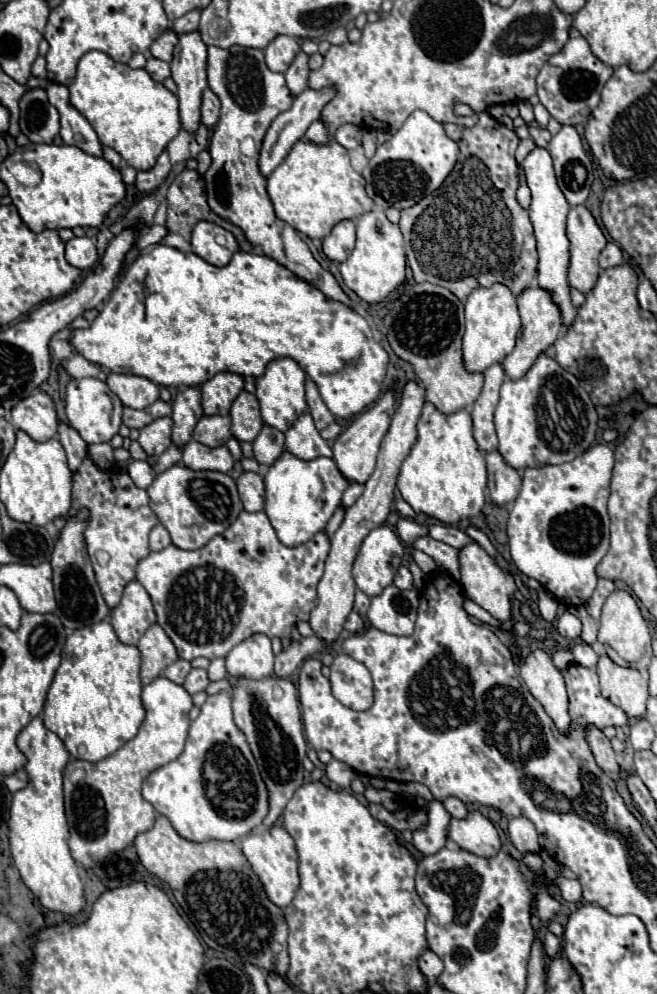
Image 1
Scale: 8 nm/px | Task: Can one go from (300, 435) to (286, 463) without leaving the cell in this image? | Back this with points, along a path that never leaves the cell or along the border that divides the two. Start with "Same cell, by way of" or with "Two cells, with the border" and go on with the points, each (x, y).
Two cells, with the border (285, 450), (290, 451), (292, 455), (295, 455), (300, 459), (305, 459), (306, 461), (316, 459), (316, 457), (321, 456), (333, 457)

